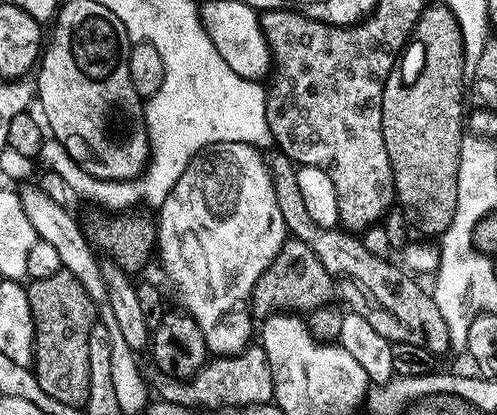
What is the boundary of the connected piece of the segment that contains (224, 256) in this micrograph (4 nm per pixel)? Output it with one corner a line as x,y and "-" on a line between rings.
231,142
230,144
219,144
204,152
200,156
195,157
187,166
187,170
183,170
183,174
179,178
179,182
175,182
175,190
171,190
171,194
159,206
161,212
161,220
156,221
157,225
157,243
156,251
161,252
161,264
165,267
165,272
169,275
169,280
173,283
173,288
177,291
177,296
181,299
180,307
193,318
201,328
204,338
206,338
206,346
208,351
214,357
218,356
237,356
250,347
252,338
255,336
255,317
251,311
251,301
253,299
253,287
255,282
259,282
259,278
263,274
263,270
267,270
267,266
271,266
271,262
279,254
279,250
283,246
283,242
287,238
285,231
285,223
283,222
283,214
279,214
279,202
275,198
275,186
273,185
273,176
269,173
269,166
266,157
254,145
244,144
243,142

